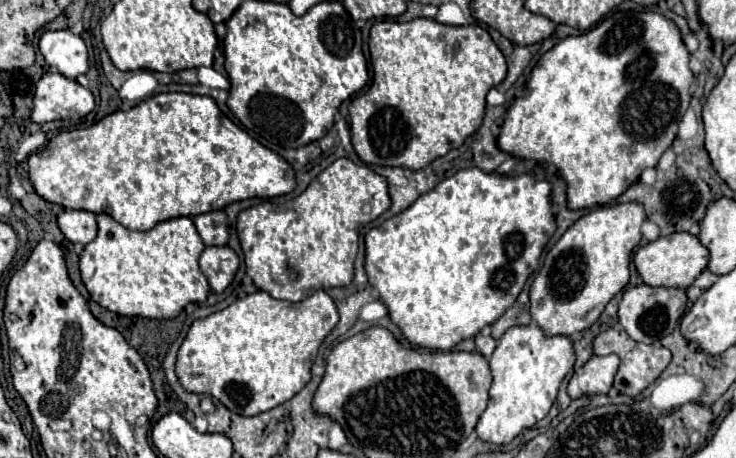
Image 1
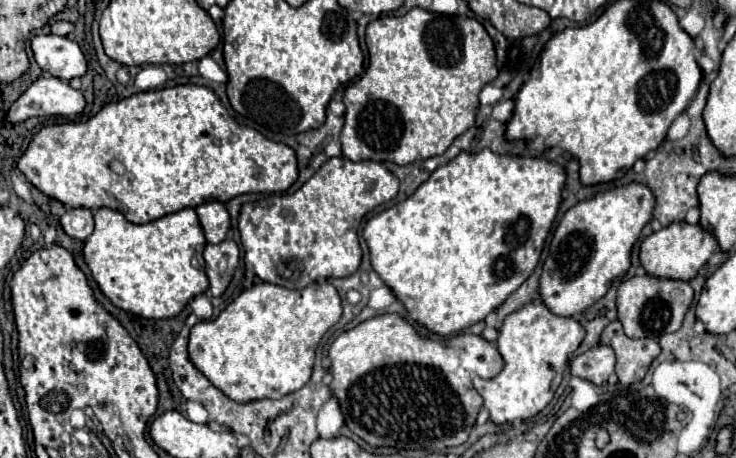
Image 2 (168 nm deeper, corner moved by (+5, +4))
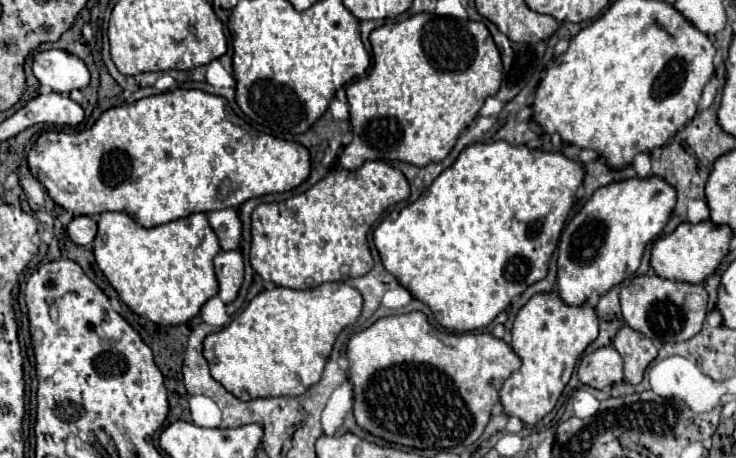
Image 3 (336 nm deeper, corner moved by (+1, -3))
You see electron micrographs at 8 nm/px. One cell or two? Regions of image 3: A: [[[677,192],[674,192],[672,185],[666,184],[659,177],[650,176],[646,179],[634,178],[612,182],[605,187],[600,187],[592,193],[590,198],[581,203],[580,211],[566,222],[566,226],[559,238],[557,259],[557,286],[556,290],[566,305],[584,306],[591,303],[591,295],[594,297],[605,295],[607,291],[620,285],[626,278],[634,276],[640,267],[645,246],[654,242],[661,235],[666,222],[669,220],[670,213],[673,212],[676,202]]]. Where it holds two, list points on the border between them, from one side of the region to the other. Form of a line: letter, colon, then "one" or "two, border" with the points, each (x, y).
A: one

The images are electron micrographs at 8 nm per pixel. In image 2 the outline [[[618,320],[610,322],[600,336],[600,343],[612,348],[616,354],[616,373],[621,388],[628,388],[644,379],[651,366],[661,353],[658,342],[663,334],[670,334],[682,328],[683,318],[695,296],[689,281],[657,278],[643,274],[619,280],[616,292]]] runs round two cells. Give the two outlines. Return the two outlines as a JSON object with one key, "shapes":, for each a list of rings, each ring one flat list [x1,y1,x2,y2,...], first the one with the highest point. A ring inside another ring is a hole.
{"shapes":[[[646,273,629,280,619,280,616,296,618,322,621,322,625,335,634,339,659,339,663,334,682,328,683,318,694,300,695,292,689,281,657,278]],[[610,322,600,336,600,343,612,348,616,354,616,373,621,388,628,388,644,379,651,366,661,353,658,339,629,338,625,335,621,322]]]}

